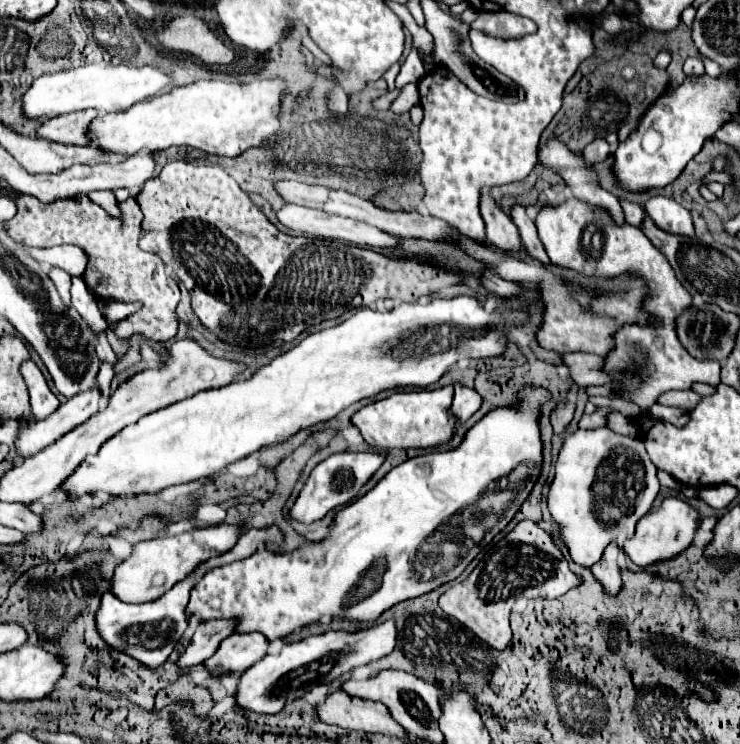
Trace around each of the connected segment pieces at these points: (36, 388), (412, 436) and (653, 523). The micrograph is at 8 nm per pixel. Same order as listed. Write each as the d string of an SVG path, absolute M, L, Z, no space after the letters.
M25 361L21 365L21 375L29 389L29 403L31 403L33 417L35 419L49 417L59 407L59 399L47 387L43 373L37 369L37 365L33 361Z
M453 385L441 389L423 389L423 391L399 391L383 401L375 401L359 409L351 421L361 431L363 439L377 449L429 449L439 447L457 431L457 417L451 413Z
M669 497L669 499L663 501L663 505L657 511L647 513L637 523L633 539L625 541L621 549L639 567L649 567L653 563L675 559L679 553L683 553L691 545L695 529L697 529L697 519L699 519L699 515L697 515L697 511L691 505L683 503L681 499Z

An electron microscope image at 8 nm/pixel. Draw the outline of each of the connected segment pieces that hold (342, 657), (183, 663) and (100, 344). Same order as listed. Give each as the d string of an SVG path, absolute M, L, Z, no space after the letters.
M385 621L371 629L363 629L357 633L343 631L327 631L323 635L307 637L299 643L285 643L279 655L265 655L251 669L241 673L239 683L235 687L235 703L241 709L249 709L255 713L279 713L287 701L301 699L307 691L317 687L325 677L337 679L349 673L353 667L367 665L375 659L389 655L395 647L397 631L393 621Z
M207 621L207 623L192 623L189 625L193 630L193 637L189 647L179 655L175 665L179 669L189 669L193 665L203 663L207 657L215 653L219 643L233 633L235 621Z
M101 333L101 335L97 337L97 355L99 355L101 361L105 361L105 363L109 363L111 367L115 367L117 357L115 357L115 353L113 353L113 349L111 349L105 333Z

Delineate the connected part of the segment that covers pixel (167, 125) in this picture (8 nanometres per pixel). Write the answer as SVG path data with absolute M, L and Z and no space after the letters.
M279 79L233 85L223 81L197 81L175 87L171 93L139 101L121 113L97 115L87 127L87 139L113 157L129 157L139 151L161 151L169 147L195 147L211 155L235 157L247 147L263 145L277 129L273 107L281 101L285 83Z

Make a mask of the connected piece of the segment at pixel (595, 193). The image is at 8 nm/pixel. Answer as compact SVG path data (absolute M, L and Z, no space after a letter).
M547 141L539 151L539 159L567 181L577 199L587 201L593 207L603 207L617 225L625 223L621 203L613 193L599 187L595 173L591 173L581 155L573 155L561 141Z

